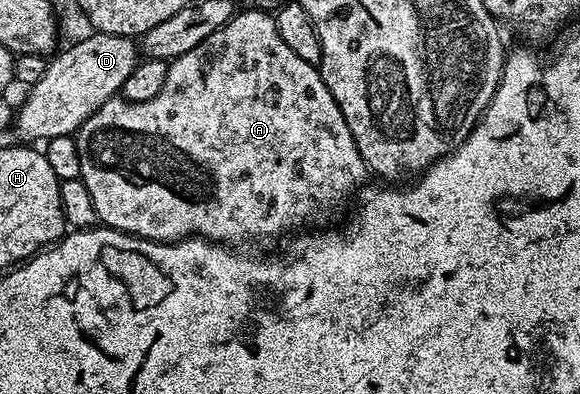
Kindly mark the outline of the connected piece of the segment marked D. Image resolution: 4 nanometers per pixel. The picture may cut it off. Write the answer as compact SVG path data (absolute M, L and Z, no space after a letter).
M97 30L89 34L91 36L76 41L71 48L64 49L62 53L59 51L53 57L55 60L47 63L44 78L27 91L30 93L22 109L19 107L16 112L16 130L21 137L28 136L32 142L45 142L77 133L84 121L104 106L104 102L115 99L121 93L128 74L132 74L139 62L139 45L129 36Z

